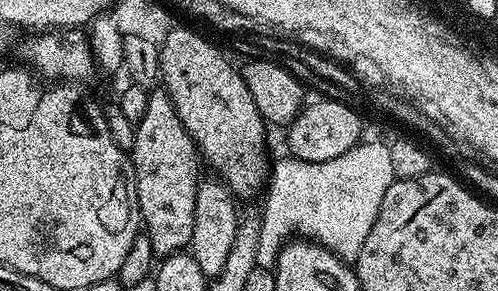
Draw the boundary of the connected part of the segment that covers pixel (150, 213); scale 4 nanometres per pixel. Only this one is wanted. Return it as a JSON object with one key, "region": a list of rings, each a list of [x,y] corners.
{"region":[[[164,89],[149,91],[147,113],[143,113],[143,121],[135,126],[131,158],[144,234],[151,241],[154,256],[184,252],[192,241],[196,191],[203,175],[197,142],[187,133],[183,121],[179,121],[179,113]]]}

